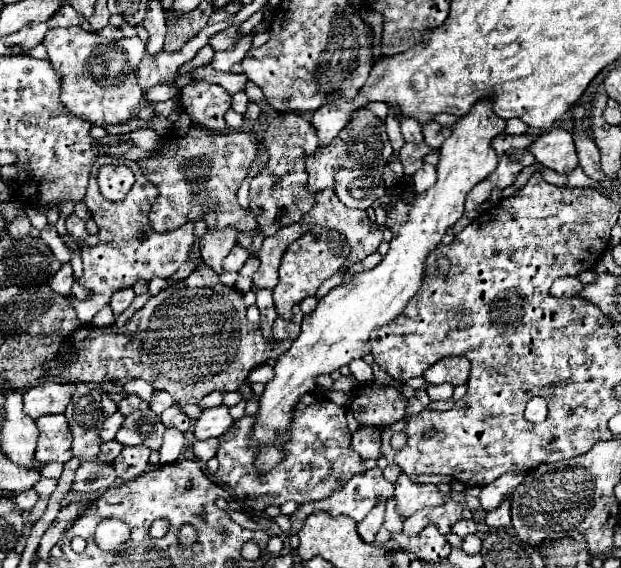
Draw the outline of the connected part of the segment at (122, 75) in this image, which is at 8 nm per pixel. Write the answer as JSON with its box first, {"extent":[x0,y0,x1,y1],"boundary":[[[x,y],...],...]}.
{"extent":[44,26,144,124],"boundary":[[[80,26],[54,28],[44,36],[50,62],[62,74],[62,104],[78,118],[94,124],[124,124],[136,110],[136,94],[142,94],[136,82],[136,70],[144,56],[144,42],[134,38],[104,38]]]}

